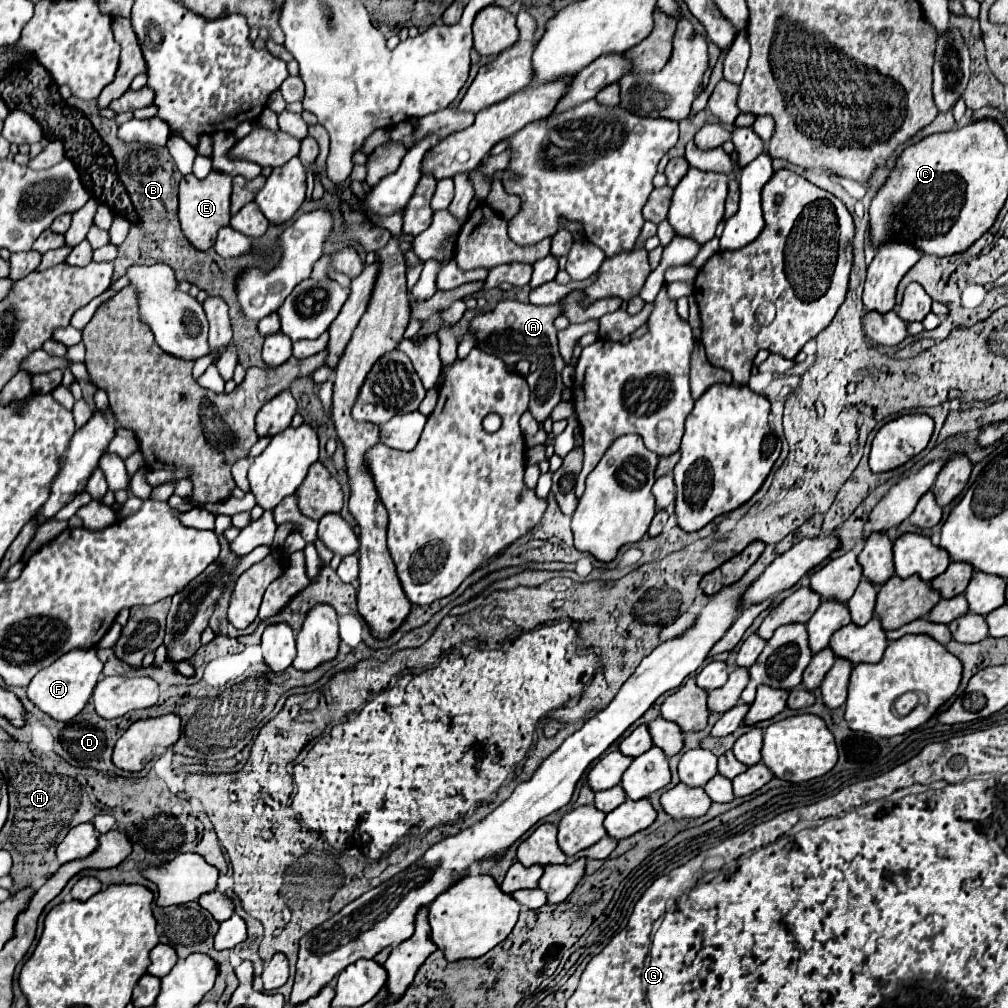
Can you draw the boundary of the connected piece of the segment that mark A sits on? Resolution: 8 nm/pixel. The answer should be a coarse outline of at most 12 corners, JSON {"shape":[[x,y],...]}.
{"shape":[[502,300],[468,332],[506,362],[506,348],[538,358],[530,414],[544,422],[560,402],[554,320],[560,304]]}

